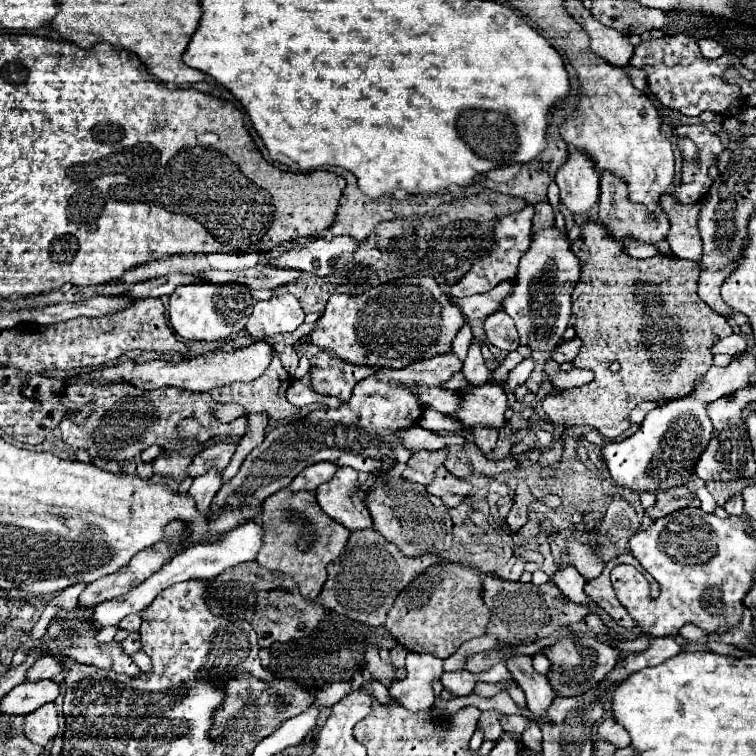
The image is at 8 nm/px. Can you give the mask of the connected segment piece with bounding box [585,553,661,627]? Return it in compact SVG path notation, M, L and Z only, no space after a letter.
M625 553L625 555L619 555L619 557L615 557L615 559L611 559L609 563L605 563L605 569L603 569L603 573L597 577L597 579L591 579L591 581L587 581L587 585L585 585L585 593L601 607L601 609L605 609L619 625L623 625L623 627L635 627L635 623L631 621L631 615L625 611L625 607L617 601L617 597L615 597L615 591L613 591L613 587L611 587L611 581L609 581L609 573L611 573L611 569L615 567L615 565L621 564L629 564L633 565L633 567L637 567L643 575L647 575L647 581L651 583L651 595L655 595L655 597L659 597L659 593L661 593L661 587L659 587L659 583L641 567L641 563L637 563L637 559L633 557L633 555L629 555L629 553Z

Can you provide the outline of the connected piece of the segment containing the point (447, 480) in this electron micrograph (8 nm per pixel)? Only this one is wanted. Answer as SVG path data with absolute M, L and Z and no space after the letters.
M439 467L435 471L435 479L427 487L427 491L431 495L439 497L447 507L455 507L455 505L459 505L471 493L471 483L451 475L445 467Z

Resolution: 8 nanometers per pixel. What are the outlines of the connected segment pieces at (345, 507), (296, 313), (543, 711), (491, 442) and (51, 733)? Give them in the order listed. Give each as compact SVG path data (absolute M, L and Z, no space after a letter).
M339 467L329 483L317 487L315 497L321 509L349 531L373 529L369 509L357 495L357 471L353 467Z
M279 295L267 301L257 301L245 331L253 339L265 339L275 333L295 331L305 319L303 307L295 295Z
M517 655L507 659L507 667L513 673L517 685L525 691L527 695L527 707L533 715L547 715L555 693L549 687L549 681L545 675L535 673L531 665L531 657L527 655Z
M473 427L473 441L483 455L495 449L497 443L497 429L493 427Z
M47 703L45 707L39 707L37 711L25 715L25 735L29 741L47 745L59 731L59 721L57 721L57 705Z

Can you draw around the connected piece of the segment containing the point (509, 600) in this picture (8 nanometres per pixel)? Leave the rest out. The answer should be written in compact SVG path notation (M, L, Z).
M481 573L481 585L483 585L483 601L487 609L491 609L487 633L495 635L499 643L505 643L509 647L527 645L551 637L571 625L577 625L589 613L587 607L569 601L551 581L545 585L535 585L535 583L507 581L497 575Z

